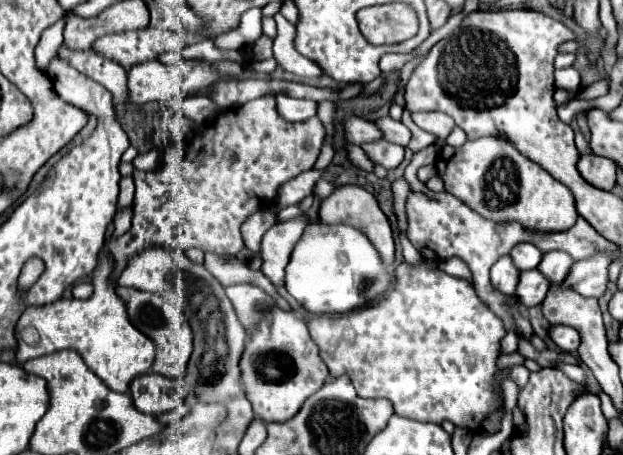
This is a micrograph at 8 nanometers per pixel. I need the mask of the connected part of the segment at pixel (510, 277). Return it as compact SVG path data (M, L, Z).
M502 256L490 270L490 278L496 290L500 290L502 294L514 294L518 280L520 280L520 270L514 266L510 256Z

